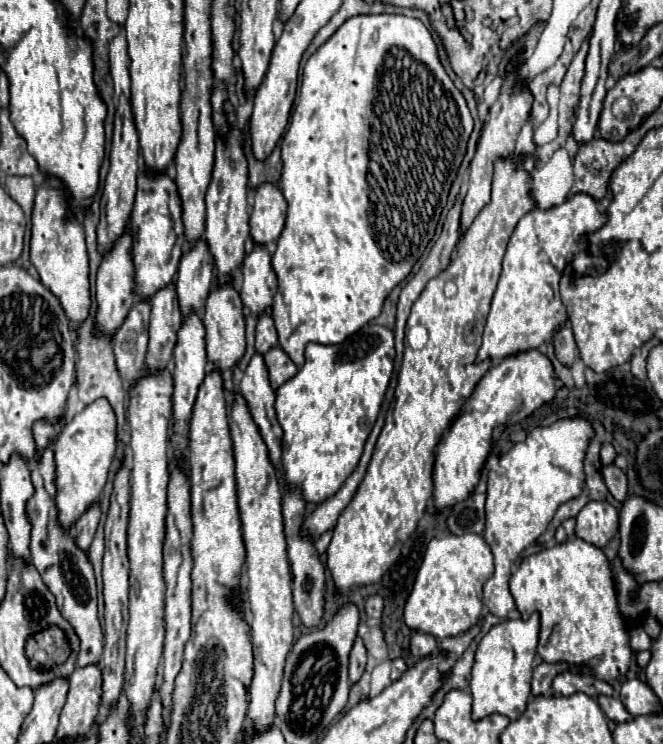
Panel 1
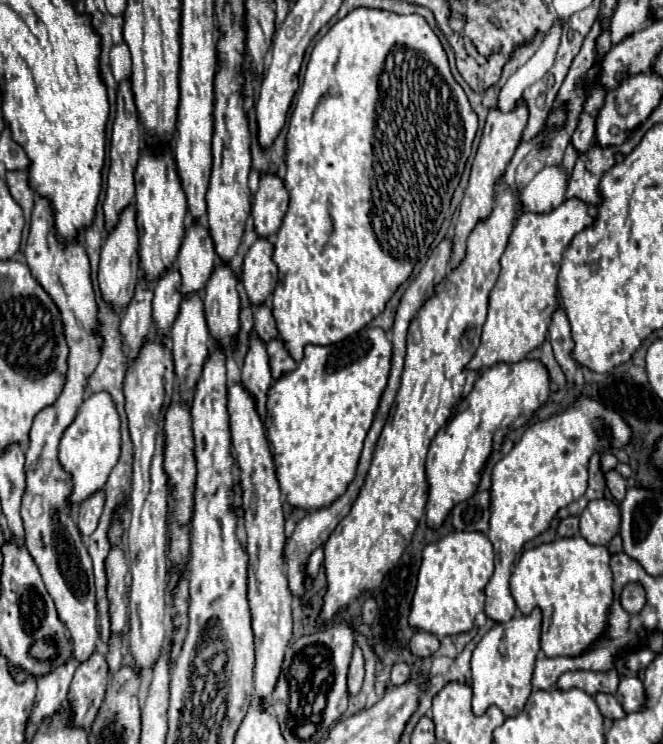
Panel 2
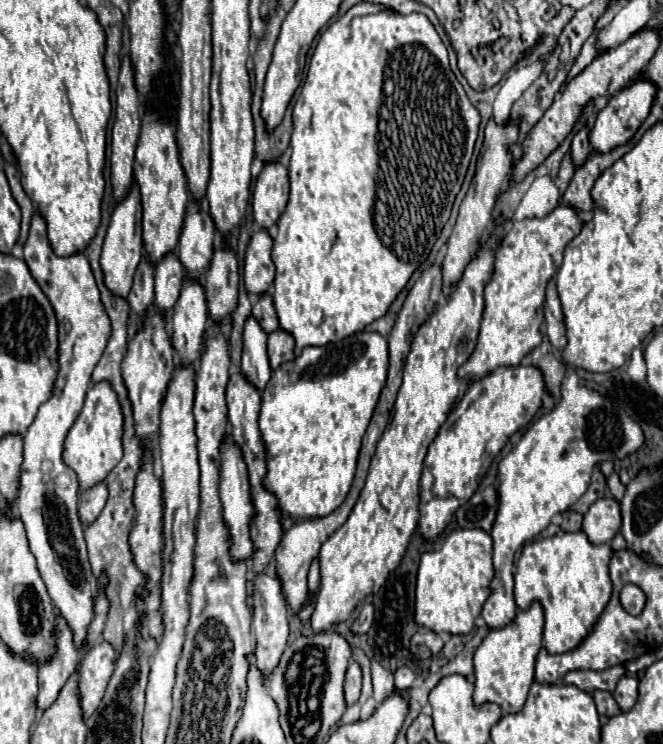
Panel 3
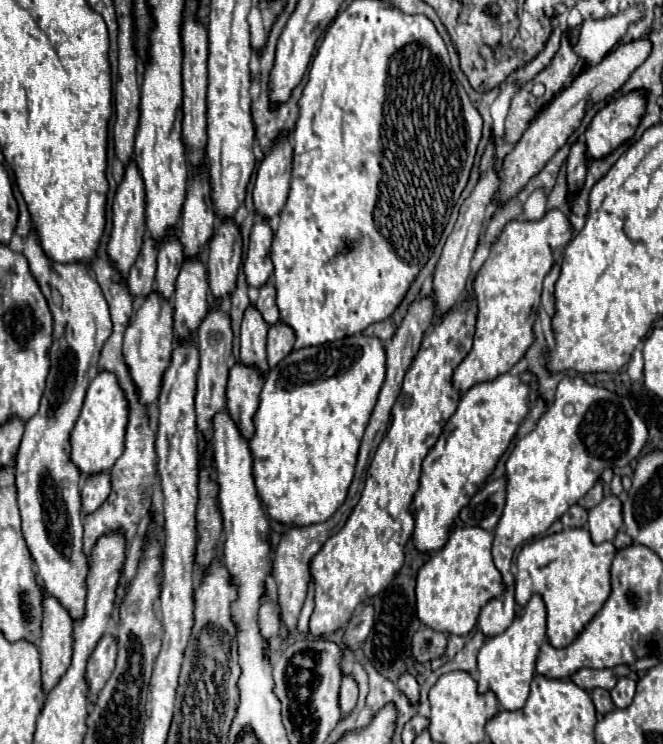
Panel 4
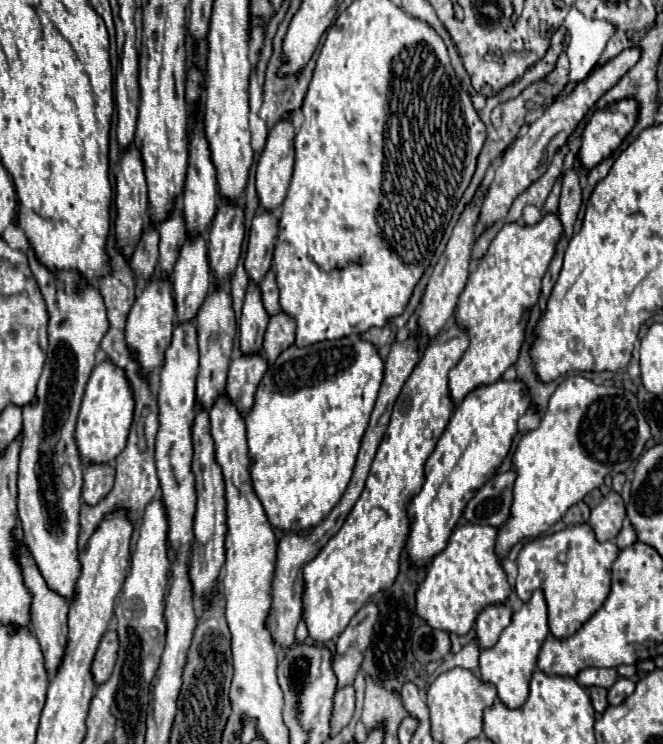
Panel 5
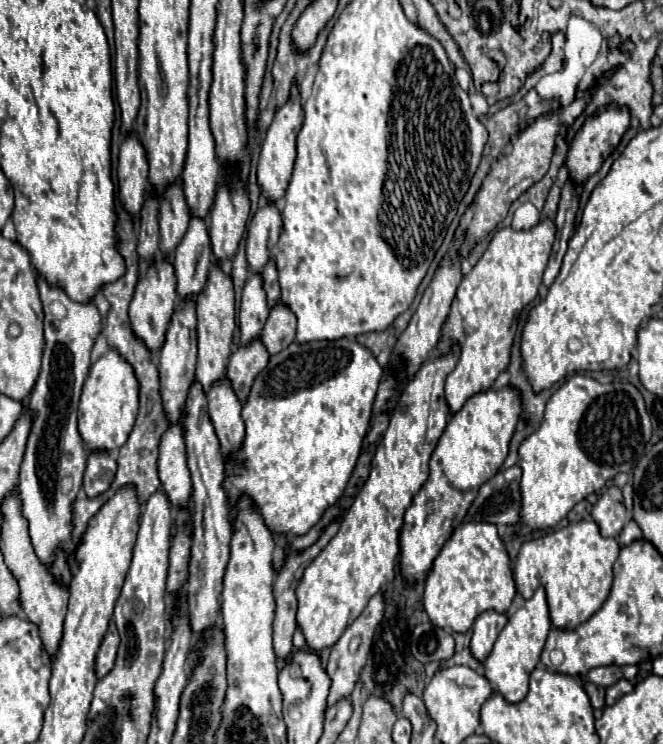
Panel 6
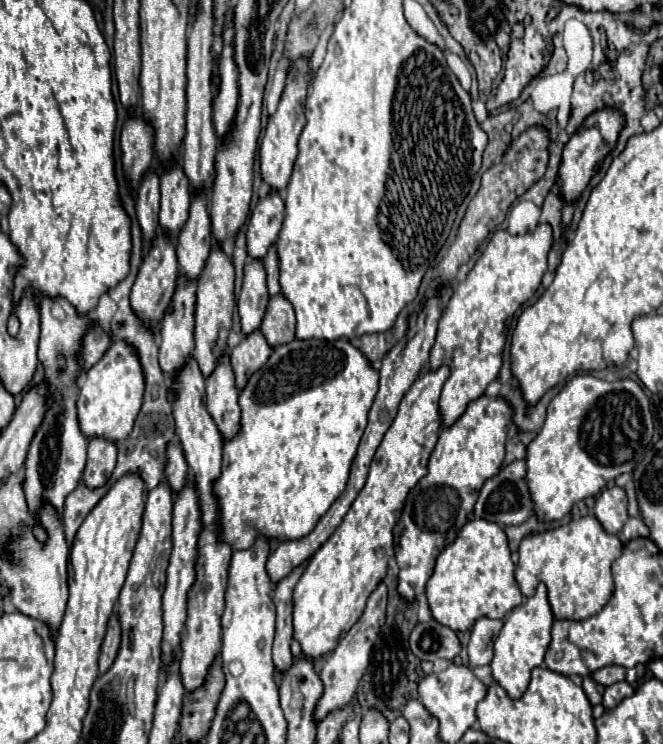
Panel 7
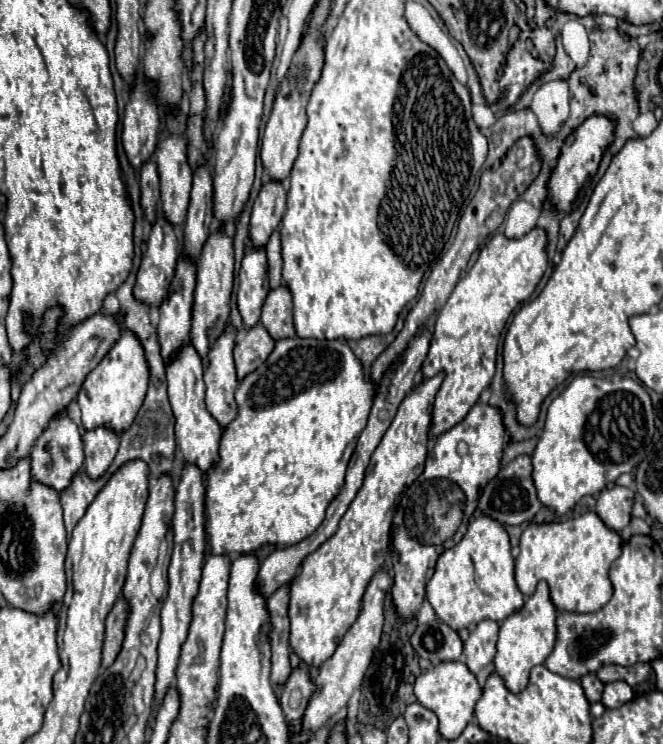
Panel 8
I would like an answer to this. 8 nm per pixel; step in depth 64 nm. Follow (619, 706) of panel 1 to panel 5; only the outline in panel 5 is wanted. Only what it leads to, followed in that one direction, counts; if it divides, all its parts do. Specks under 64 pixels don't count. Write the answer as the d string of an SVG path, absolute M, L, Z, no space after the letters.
M592 686L592 688L588 688L588 694L590 694L590 698L592 698L594 710L602 714L602 712L608 708L608 700L606 700L608 690L606 690L606 688L596 688L596 686Z

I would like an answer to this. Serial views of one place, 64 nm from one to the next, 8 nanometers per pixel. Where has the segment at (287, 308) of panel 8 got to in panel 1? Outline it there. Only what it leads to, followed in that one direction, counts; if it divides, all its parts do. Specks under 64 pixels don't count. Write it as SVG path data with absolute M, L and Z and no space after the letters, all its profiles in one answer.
M272 348L270 352L264 354L264 362L268 368L268 378L272 388L280 388L280 384L284 384L284 380L290 380L298 368L294 366L294 362L288 358L288 354L282 348Z

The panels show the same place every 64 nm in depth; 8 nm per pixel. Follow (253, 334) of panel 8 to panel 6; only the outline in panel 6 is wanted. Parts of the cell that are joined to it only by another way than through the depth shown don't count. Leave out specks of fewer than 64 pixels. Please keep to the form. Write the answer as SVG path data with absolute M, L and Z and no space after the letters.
M254 340L250 346L238 348L228 362L228 374L226 378L232 384L232 390L236 392L240 404L248 400L248 392L252 388L252 380L266 368L268 364L268 352L260 340Z

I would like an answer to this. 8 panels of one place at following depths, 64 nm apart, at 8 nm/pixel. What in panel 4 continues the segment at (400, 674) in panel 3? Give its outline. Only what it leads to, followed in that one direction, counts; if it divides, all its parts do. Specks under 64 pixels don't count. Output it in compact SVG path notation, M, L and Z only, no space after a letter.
M404 672L398 678L398 688L408 696L408 700L418 702L418 682L416 682L416 678L410 672Z

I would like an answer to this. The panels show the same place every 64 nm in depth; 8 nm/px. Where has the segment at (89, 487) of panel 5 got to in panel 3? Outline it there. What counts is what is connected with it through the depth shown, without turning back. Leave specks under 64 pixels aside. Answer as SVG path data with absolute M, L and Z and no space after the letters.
M100 482L94 488L80 494L78 516L84 526L88 526L88 524L92 524L92 520L96 520L96 516L102 512L102 508L106 504L106 498L108 498L108 490L106 490L104 482Z

